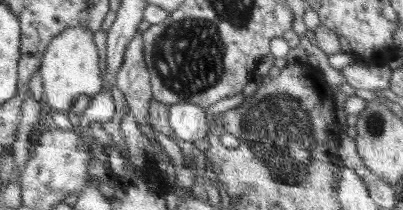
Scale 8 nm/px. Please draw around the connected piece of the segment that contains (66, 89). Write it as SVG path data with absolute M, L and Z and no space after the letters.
M75 28L52 40L45 54L44 65L39 71L44 81L44 102L52 108L51 114L67 114L76 107L82 95L95 96L103 91L104 72L100 67L100 59L102 57L94 35L86 29Z

